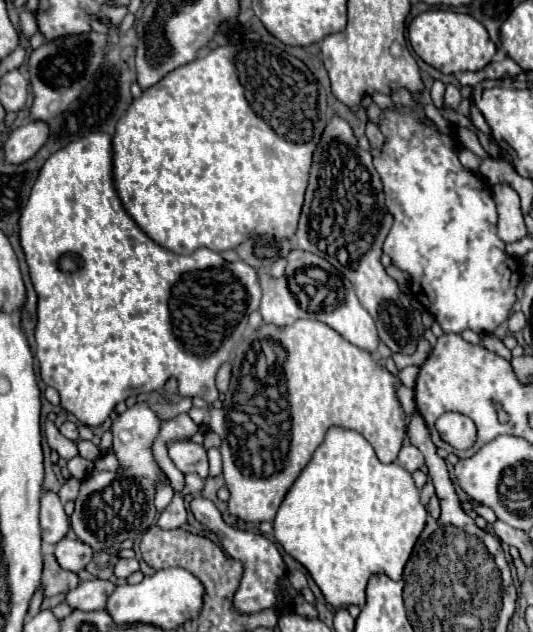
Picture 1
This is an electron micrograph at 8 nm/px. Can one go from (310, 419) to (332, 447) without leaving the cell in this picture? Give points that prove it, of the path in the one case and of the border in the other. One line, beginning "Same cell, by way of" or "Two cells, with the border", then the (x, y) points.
Two cells, with the border (301, 472), (311, 461), (315, 450), (324, 442), (327, 430), (331, 426), (355, 430), (372, 446)

